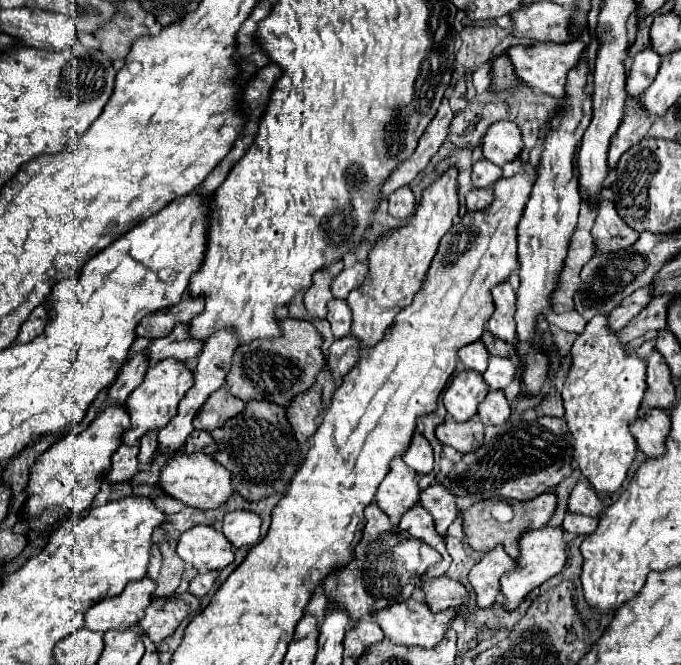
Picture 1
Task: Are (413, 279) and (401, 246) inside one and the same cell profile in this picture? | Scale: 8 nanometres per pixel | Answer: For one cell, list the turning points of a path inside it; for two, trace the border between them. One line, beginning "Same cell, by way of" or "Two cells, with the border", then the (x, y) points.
Same cell, by way of (403, 276)

